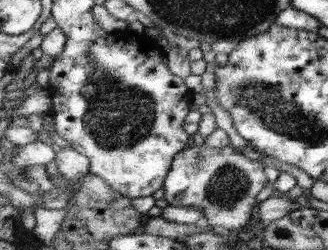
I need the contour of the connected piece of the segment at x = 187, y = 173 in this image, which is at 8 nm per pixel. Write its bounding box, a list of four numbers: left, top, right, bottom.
[164,144,268,233]

